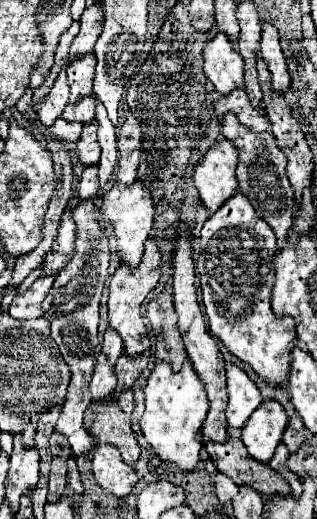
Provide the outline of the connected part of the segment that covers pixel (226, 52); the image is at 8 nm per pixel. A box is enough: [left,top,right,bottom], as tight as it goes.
[204,33,244,95]

